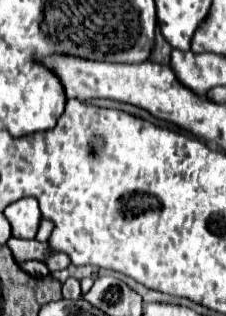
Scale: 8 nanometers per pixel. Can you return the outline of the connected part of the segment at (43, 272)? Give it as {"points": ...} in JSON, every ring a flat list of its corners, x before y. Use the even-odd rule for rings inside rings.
{"points":[[25,261,25,263,19,263,19,267,29,273,31,277,47,277,49,275,49,269,41,263,41,261]]}

